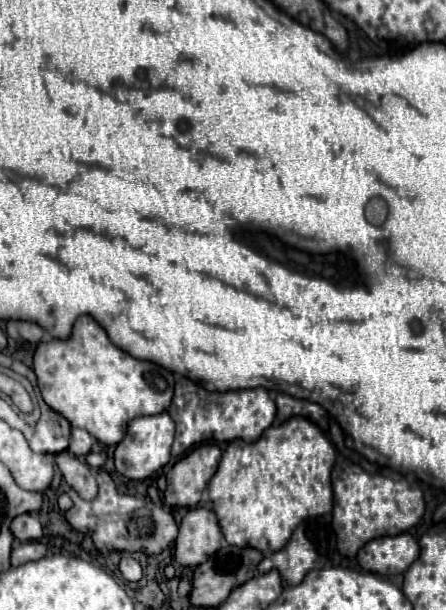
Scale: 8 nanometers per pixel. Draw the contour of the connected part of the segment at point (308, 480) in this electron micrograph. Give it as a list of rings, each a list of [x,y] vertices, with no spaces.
[[[295,416],[283,422],[277,428],[267,428],[263,436],[247,444],[243,440],[233,440],[209,482],[209,496],[213,500],[213,510],[219,518],[219,526],[223,530],[225,540],[231,546],[239,548],[255,548],[261,552],[277,552],[281,550],[297,524],[307,516],[321,516],[331,512],[333,508],[333,490],[331,490],[331,468],[335,464],[335,448],[323,430],[313,424],[309,418]]]

